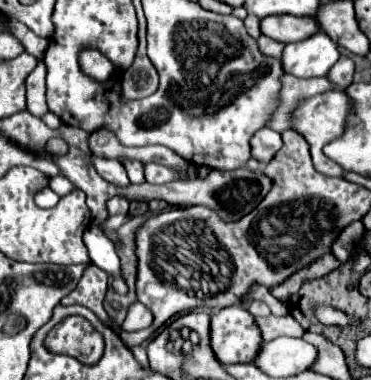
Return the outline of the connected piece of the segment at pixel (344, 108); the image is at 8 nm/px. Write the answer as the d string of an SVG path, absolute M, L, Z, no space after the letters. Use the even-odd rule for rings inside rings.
M324 92L322 96L314 96L310 100L306 100L306 104L302 104L302 108L296 110L294 114L294 124L292 128L302 132L302 136L306 136L308 144L310 144L310 152L312 152L312 160L314 160L314 168L326 176L332 176L332 178L342 178L344 176L344 168L340 168L334 160L330 160L322 148L340 138L346 130L346 118L350 116L352 112L352 100L348 98L346 92Z

